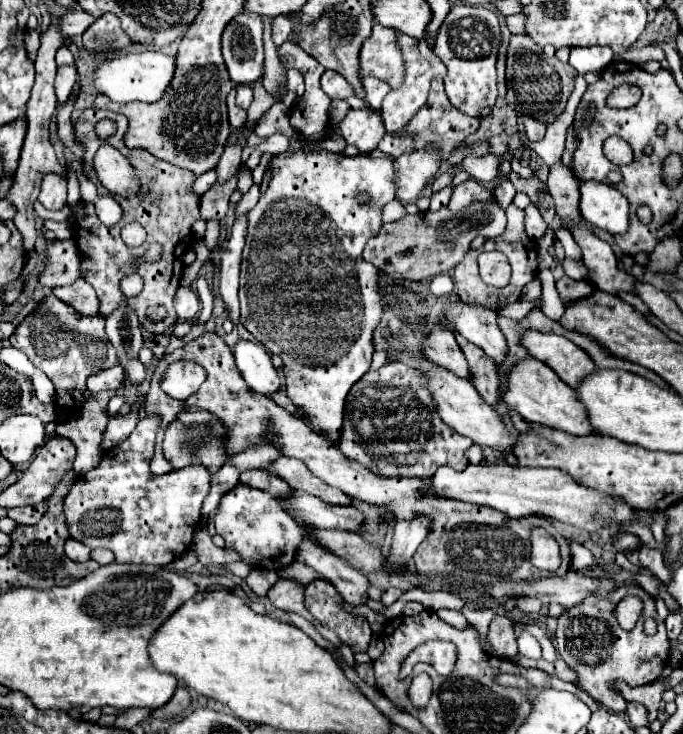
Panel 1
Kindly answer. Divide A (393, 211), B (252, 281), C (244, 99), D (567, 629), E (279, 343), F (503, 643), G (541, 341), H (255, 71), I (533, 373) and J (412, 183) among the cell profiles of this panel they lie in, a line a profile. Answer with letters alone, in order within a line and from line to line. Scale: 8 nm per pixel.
A
B E
C
D
F
G
H
I
J

